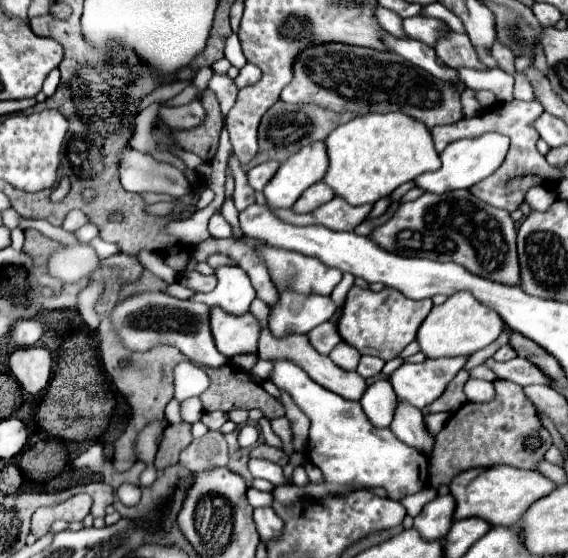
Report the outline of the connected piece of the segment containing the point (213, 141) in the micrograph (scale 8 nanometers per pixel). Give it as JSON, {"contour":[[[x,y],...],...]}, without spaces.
{"contour":[[[210,90],[200,92],[200,102],[206,110],[206,118],[202,120],[202,124],[194,126],[190,130],[174,130],[174,128],[168,128],[168,130],[170,130],[176,146],[180,146],[188,152],[200,154],[202,160],[210,162],[218,150],[218,136],[220,136],[224,118],[220,114],[220,106],[218,106],[214,92],[210,92]]]}

